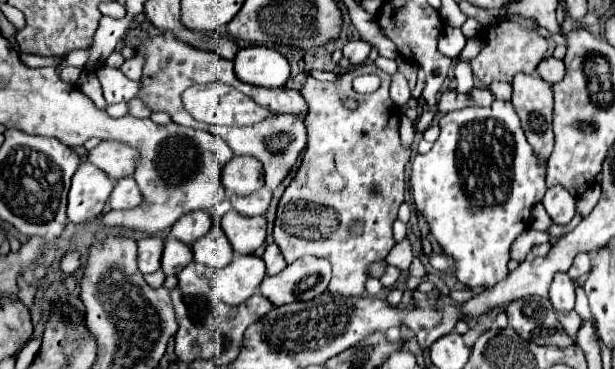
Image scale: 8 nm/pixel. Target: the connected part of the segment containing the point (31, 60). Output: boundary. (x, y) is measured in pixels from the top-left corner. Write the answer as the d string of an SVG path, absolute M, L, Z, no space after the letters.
M19 53L19 57L27 67L47 67L47 65L57 65L61 61L57 57L41 57L41 55L27 55L27 53Z

